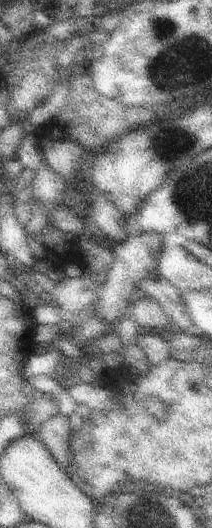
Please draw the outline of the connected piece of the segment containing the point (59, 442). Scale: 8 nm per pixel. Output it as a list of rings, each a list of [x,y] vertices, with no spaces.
[[[59,413],[54,418],[49,418],[48,421],[43,422],[38,432],[38,436],[47,447],[47,450],[56,458],[56,461],[65,472],[73,464],[71,431],[69,418]]]

